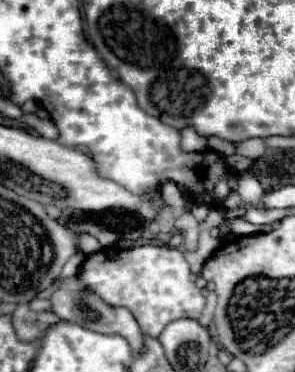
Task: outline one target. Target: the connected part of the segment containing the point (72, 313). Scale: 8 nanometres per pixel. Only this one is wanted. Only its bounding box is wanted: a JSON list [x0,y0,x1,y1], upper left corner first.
[49,275,141,353]

